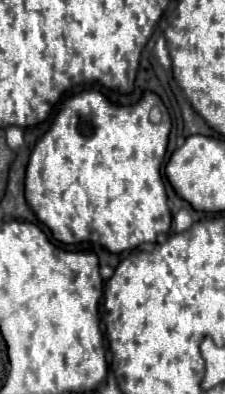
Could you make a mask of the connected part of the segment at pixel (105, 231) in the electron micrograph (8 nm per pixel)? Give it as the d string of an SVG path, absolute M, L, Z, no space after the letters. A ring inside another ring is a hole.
M83 90L79 94L73 94L69 96L55 120L51 122L47 134L41 136L41 140L35 144L31 156L29 156L29 164L27 164L27 172L25 172L25 198L27 198L27 204L31 206L31 210L35 212L37 220L43 222L51 232L53 232L53 238L63 242L63 244L79 244L79 242L95 242L95 244L101 244L103 248L107 248L109 252L113 254L119 254L123 250L131 250L131 248L137 248L141 246L143 242L157 242L157 236L161 234L167 234L169 232L169 226L171 226L171 212L167 208L167 196L165 196L165 186L163 186L163 180L161 180L161 162L163 162L163 156L165 156L165 148L167 148L167 136L169 136L169 130L171 130L171 120L169 120L169 114L167 114L167 108L163 106L161 98L153 92L143 92L141 100L133 106L121 106L121 104L113 104L105 94L97 92L97 90ZM153 104L157 104L163 112L163 118L159 124L153 124L149 120L149 110L153 108Z

